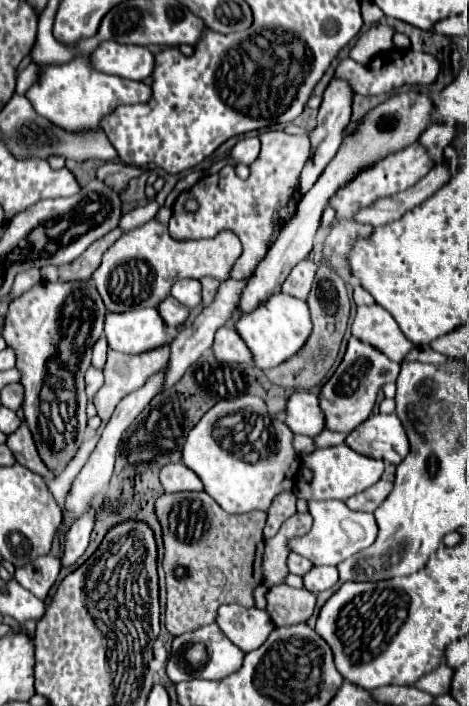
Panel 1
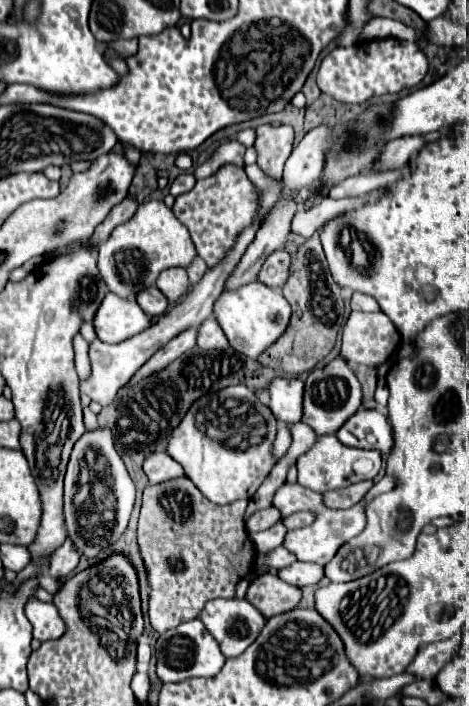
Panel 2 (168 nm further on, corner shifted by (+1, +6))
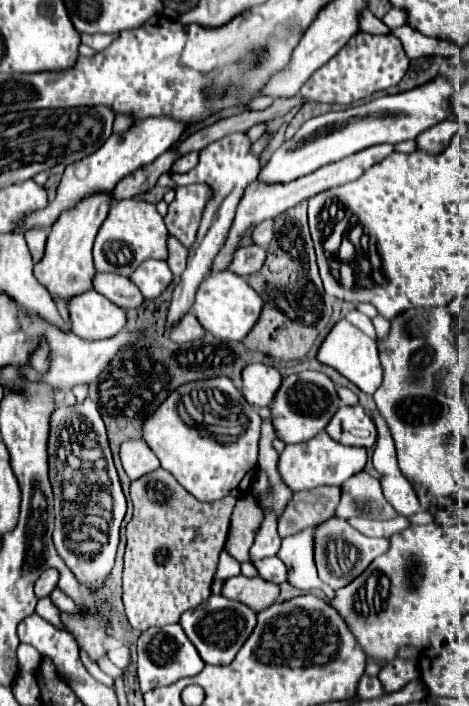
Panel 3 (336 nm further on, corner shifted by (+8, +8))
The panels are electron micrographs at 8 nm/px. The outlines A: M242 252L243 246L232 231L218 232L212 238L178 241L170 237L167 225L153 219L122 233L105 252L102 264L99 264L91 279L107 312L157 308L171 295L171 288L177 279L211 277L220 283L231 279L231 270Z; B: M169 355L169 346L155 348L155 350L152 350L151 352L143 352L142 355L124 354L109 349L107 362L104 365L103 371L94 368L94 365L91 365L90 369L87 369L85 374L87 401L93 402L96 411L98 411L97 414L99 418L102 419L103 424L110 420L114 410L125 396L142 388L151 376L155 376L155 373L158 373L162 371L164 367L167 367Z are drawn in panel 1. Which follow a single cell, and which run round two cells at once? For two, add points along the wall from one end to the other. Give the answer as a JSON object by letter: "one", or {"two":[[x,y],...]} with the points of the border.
{"A":"one","B":{"two":[[103,371],[103,384],[93,396],[93,401]]}}

